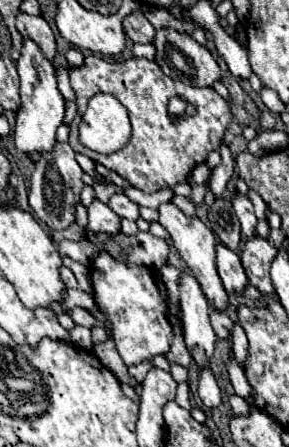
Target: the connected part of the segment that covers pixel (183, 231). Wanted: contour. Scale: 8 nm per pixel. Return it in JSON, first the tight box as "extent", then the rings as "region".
{"extent":[159,202,227,310],"region":[[[165,202],[165,204],[159,206],[159,222],[171,234],[173,246],[179,250],[181,258],[193,270],[193,276],[201,284],[201,288],[203,288],[207,300],[211,302],[211,306],[217,308],[217,310],[223,310],[227,306],[227,292],[225,292],[225,288],[221,284],[217,268],[215,268],[215,242],[217,242],[215,234],[197,216],[193,216],[193,218],[185,216],[173,202]]]}

